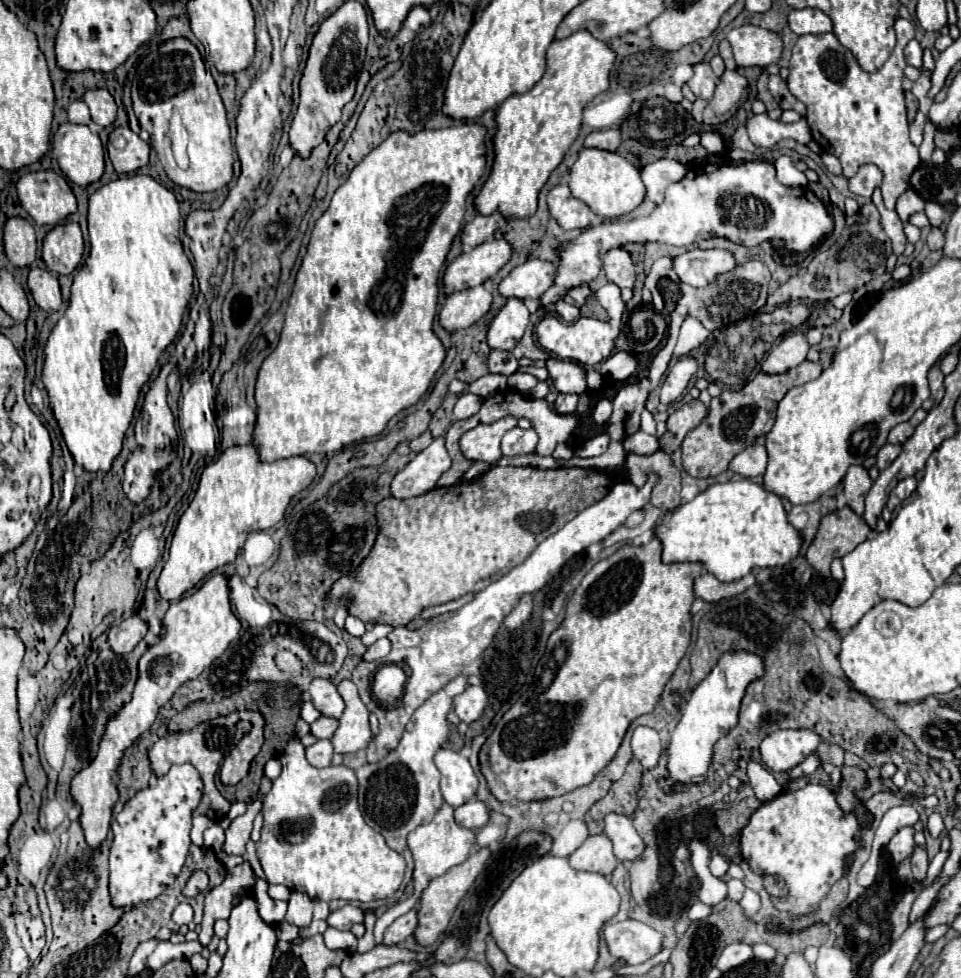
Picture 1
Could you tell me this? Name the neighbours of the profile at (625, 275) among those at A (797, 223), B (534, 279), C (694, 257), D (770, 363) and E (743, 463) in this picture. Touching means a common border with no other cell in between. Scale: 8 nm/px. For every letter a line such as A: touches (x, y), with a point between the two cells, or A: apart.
A: touches (607, 252)
B: apart
C: apart
D: apart
E: apart

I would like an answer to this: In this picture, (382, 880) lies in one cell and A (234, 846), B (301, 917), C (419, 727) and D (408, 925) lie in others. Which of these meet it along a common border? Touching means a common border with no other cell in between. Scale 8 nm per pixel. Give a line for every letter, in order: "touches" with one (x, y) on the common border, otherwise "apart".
A: touches (264, 795)
B: touches (303, 893)
C: touches (363, 816)
D: apart

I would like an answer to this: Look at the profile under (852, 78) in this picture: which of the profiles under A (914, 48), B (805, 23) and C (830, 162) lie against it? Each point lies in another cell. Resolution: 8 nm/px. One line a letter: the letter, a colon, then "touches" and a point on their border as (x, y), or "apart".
A: touches (903, 50)
B: touches (815, 33)
C: touches (837, 159)

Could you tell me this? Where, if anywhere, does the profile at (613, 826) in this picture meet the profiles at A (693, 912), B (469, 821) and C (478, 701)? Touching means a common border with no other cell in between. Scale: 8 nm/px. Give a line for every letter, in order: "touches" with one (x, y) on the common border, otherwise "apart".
A: apart
B: apart
C: apart

